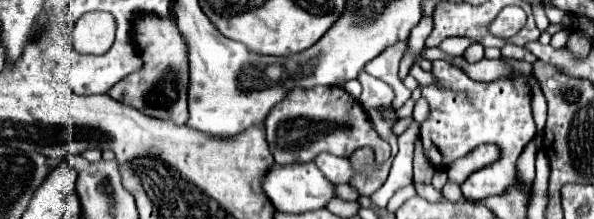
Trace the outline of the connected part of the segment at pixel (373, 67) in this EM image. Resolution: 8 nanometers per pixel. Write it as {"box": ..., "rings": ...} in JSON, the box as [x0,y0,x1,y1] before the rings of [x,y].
{"box":[364,43,412,109],"rings":[[[396,43],[392,47],[388,47],[386,51],[382,51],[382,55],[378,55],[378,59],[372,59],[364,71],[370,73],[376,79],[382,79],[384,83],[388,83],[392,87],[396,97],[392,105],[396,109],[400,109],[404,105],[406,99],[410,99],[412,92],[405,87],[404,83],[398,77],[398,63],[402,59],[406,51],[406,43]]]}

